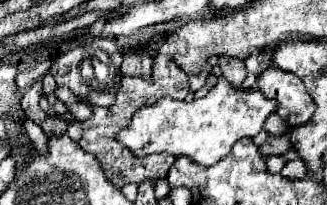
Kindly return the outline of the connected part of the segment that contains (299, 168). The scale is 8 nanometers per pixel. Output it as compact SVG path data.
M297 158L297 160L291 160L291 162L287 162L285 164L285 168L281 170L281 176L285 176L285 178L307 178L309 176L309 172L307 172L307 164L301 160L301 158Z

